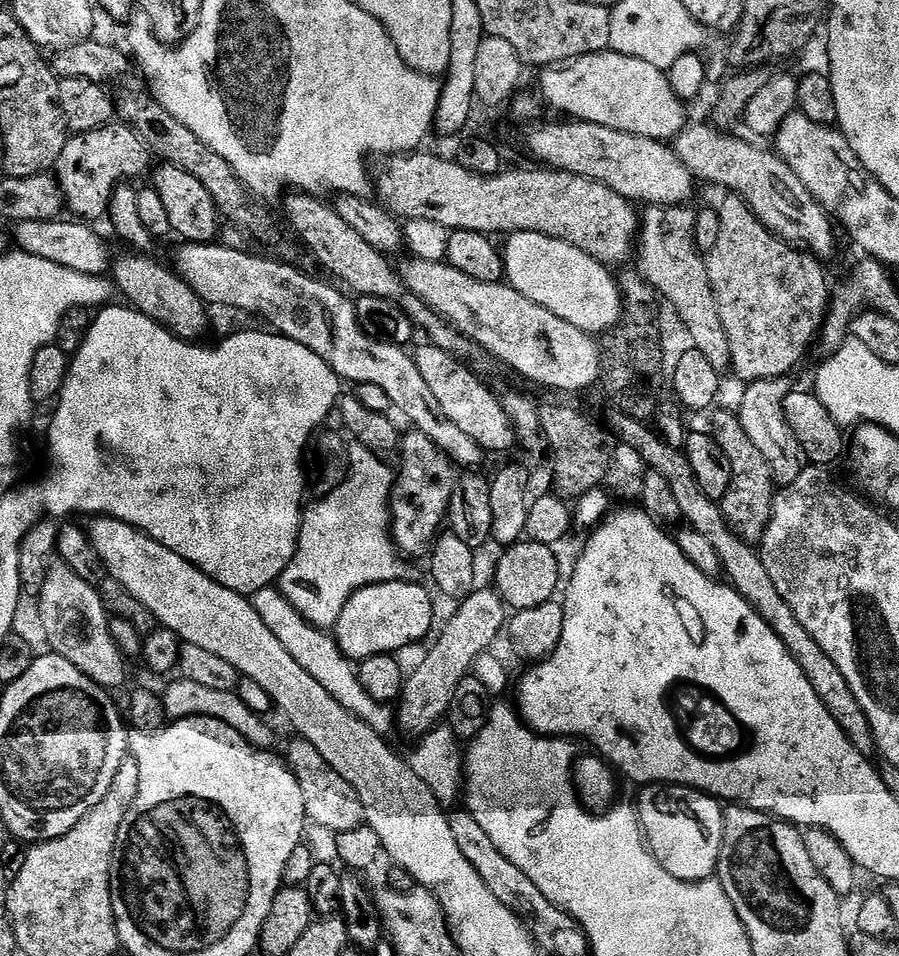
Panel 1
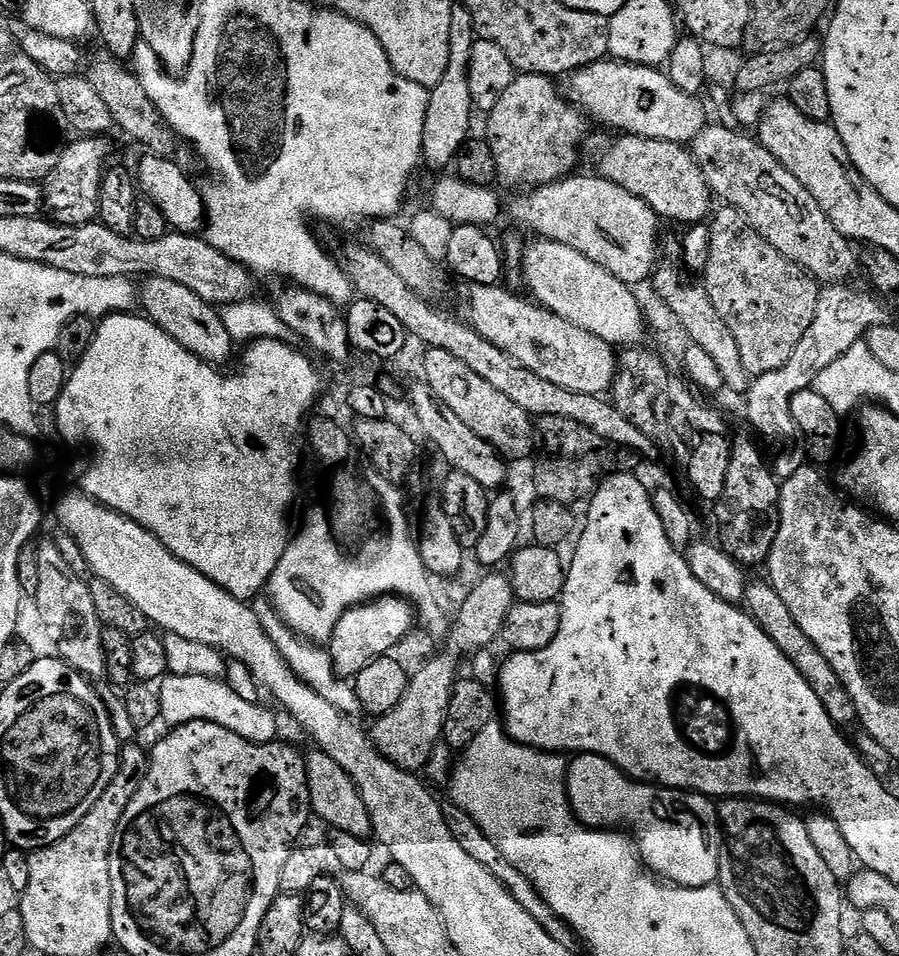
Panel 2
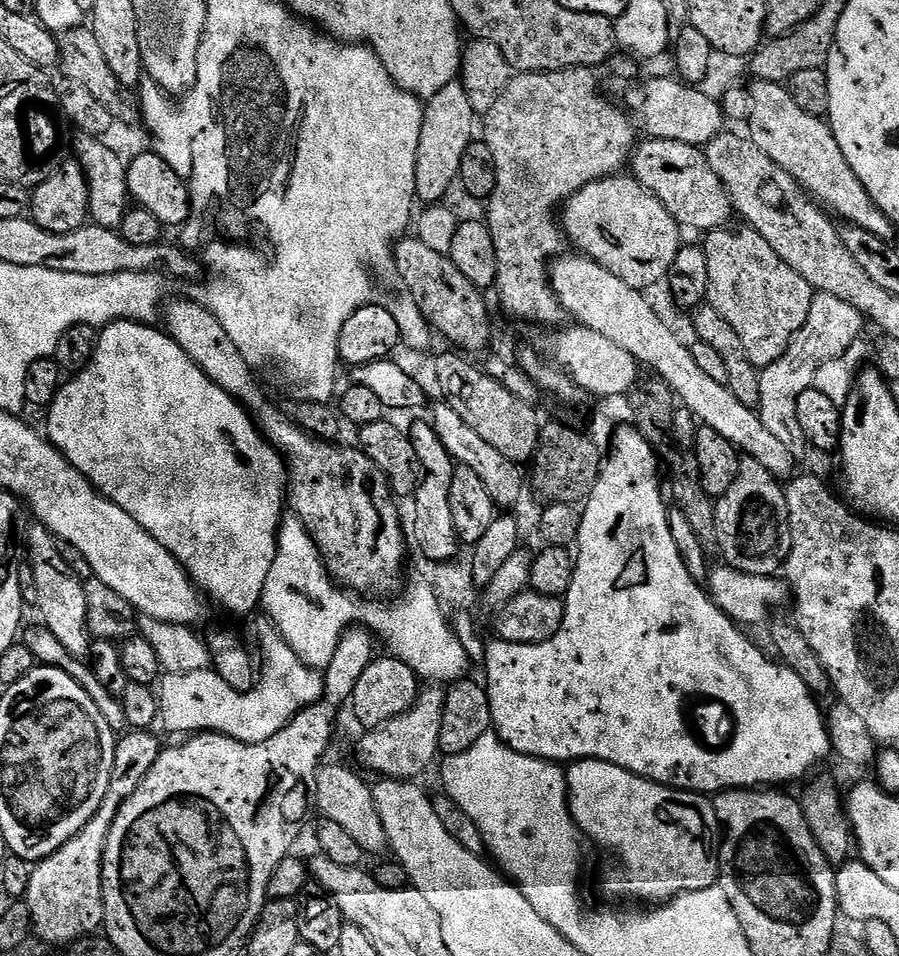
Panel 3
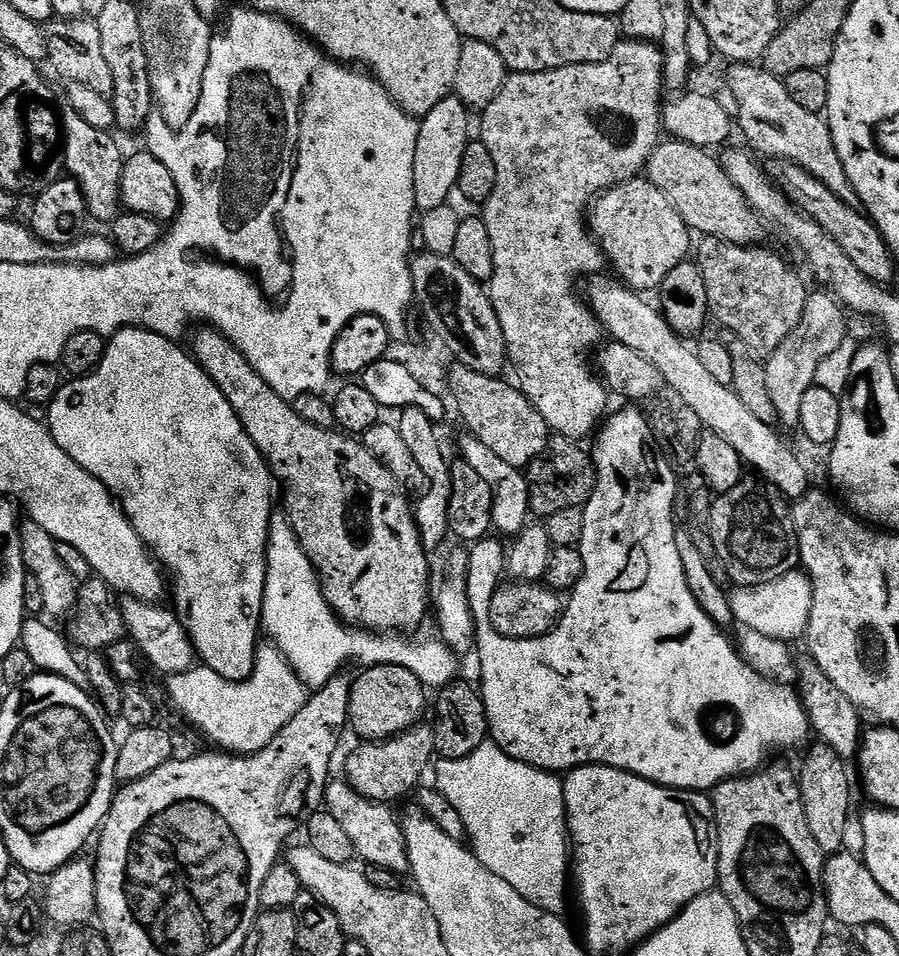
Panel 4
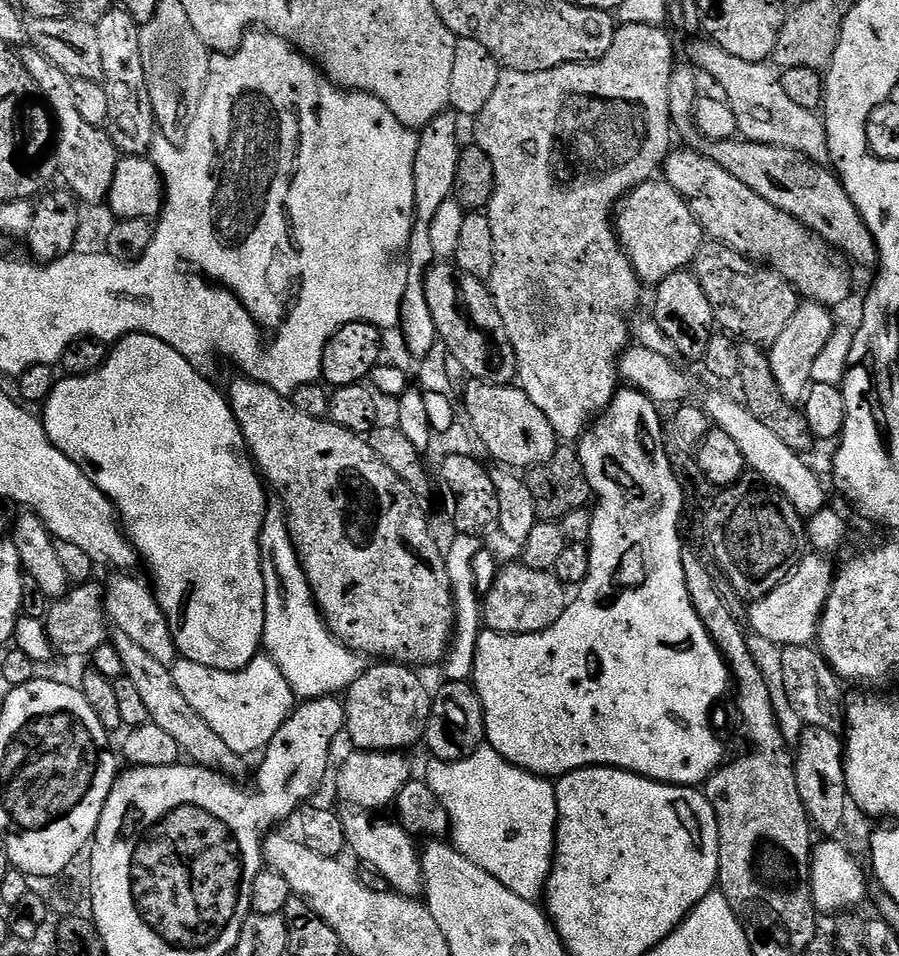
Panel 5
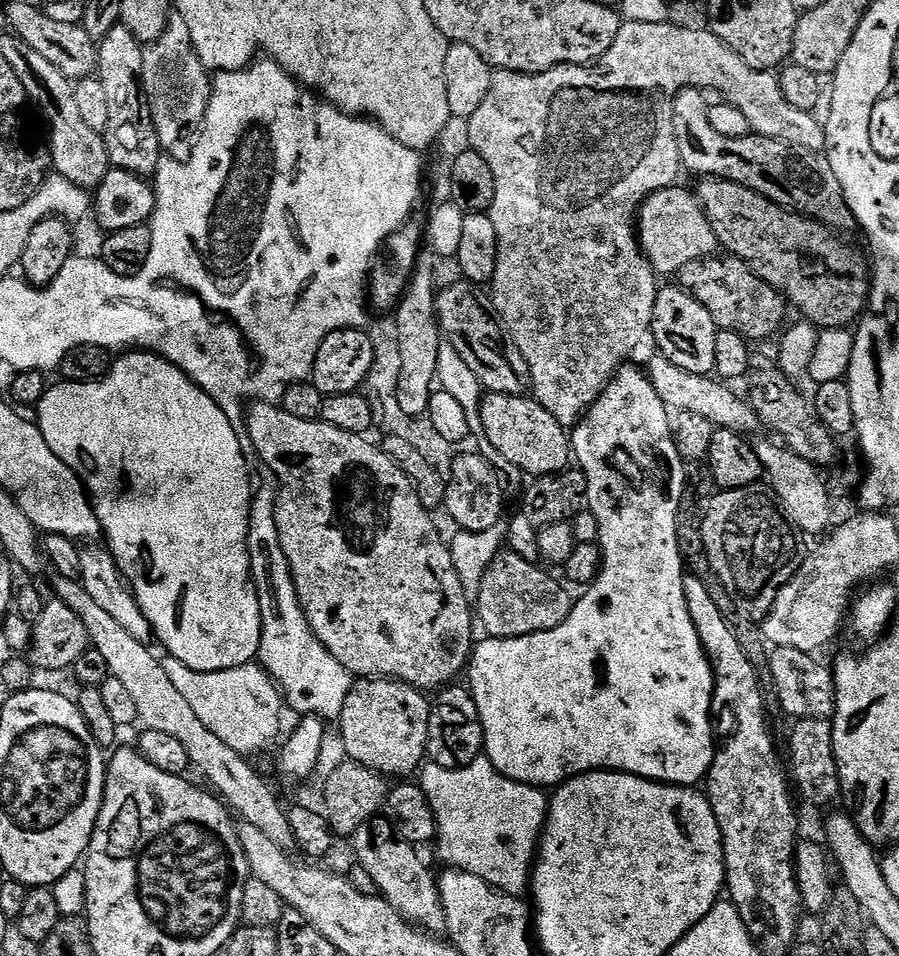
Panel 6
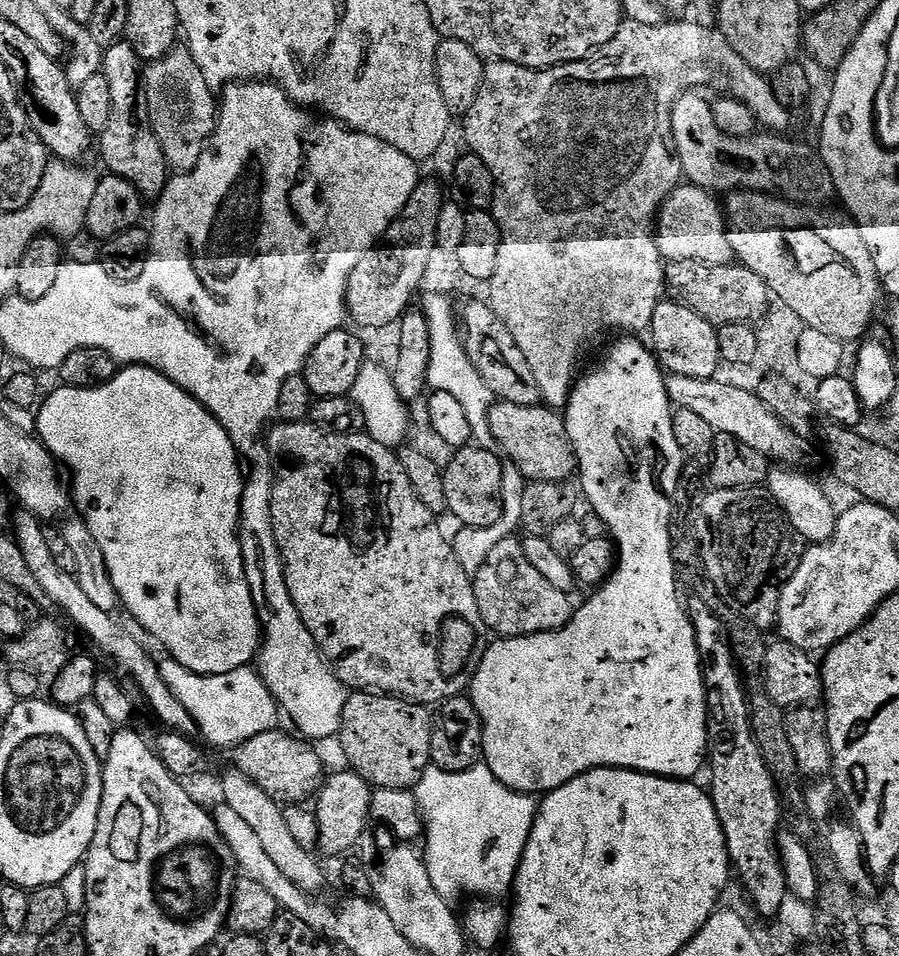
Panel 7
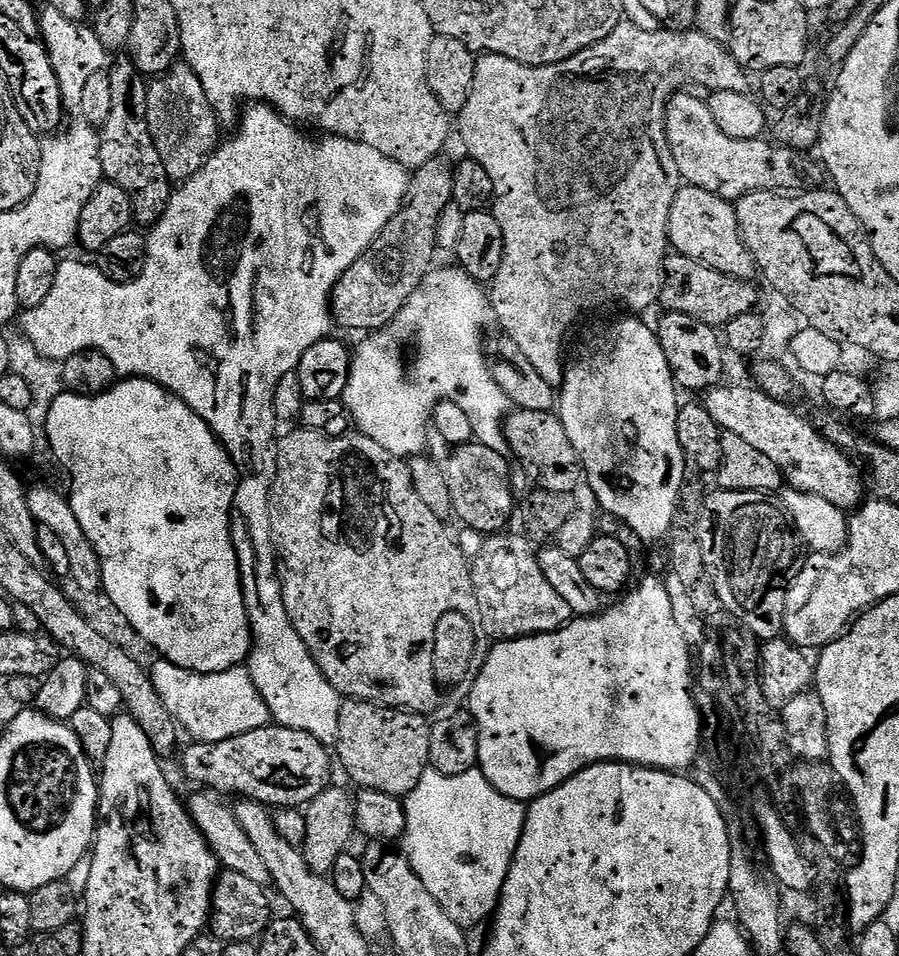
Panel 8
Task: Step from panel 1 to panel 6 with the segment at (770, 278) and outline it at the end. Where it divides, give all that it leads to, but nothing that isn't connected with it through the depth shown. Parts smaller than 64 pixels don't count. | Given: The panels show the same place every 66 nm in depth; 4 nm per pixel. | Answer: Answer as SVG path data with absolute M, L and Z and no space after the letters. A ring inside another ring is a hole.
M713 254L682 266L678 284L710 312L720 330L732 328L749 342L772 335L775 337L781 331L780 323L784 320L786 309L784 297L765 280L758 278L750 265L743 264L731 254Z

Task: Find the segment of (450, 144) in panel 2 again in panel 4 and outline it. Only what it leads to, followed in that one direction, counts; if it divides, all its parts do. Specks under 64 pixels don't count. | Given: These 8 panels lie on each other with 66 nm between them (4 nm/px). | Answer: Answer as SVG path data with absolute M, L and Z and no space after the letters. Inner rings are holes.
M454 94L438 102L419 121L418 141L414 152L414 198L421 213L446 204L456 189L462 154L468 143L466 124L470 110Z

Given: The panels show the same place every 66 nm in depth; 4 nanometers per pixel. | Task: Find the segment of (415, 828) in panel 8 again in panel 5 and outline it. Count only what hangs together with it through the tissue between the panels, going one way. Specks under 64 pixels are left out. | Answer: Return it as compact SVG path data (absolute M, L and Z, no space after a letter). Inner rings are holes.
M487 746L477 748L476 752L462 761L448 764L445 761L432 758L428 762L429 772L428 776L426 775L426 783L432 787L434 794L438 794L438 802L442 802L442 806L446 806L446 814L450 821L450 840L454 847L470 862L474 862L474 866L478 866L482 870L486 870L486 874L498 878L498 882L502 882L502 886L506 886L506 890L514 890L514 894L518 894L518 898L526 898L533 902L539 901L545 895L548 887L548 876L552 873L552 862L556 855L556 822L558 817L556 814L555 783L551 779L535 776L533 772L527 772L506 762L493 748Z

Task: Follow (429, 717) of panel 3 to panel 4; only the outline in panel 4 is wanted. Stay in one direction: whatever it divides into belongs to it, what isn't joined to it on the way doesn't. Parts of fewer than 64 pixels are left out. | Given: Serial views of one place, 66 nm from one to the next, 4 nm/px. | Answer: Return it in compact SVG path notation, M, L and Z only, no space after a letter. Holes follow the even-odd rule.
M413 726L383 740L360 742L354 752L345 755L342 760L343 775L349 786L366 799L377 802L392 802L395 796L404 796L408 791L411 793L421 783L419 780L423 778L424 771L427 768L429 771L436 751L433 729L424 727Z

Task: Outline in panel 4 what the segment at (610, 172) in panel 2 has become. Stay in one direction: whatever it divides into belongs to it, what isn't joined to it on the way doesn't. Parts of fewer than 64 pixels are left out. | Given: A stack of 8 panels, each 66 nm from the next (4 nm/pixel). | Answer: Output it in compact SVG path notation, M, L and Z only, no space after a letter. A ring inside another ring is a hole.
M675 138L665 139L648 160L646 178L682 214L689 229L701 237L713 236L731 244L756 246L766 233L766 225L760 215L746 202L742 190L730 182L719 159L709 149L699 148Z

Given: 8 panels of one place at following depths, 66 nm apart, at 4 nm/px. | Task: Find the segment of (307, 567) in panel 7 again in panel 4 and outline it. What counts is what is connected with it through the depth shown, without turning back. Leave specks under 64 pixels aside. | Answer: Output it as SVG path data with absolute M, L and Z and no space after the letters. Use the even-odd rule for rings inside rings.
M200 326L197 329L196 333L194 333L195 331L191 333L191 336L193 335L192 348L190 347L191 355L200 365L200 369L212 379L214 386L218 386L218 390L222 390L222 394L226 398L226 402L230 402L234 414L238 414L238 422L242 422L242 426L248 431L250 438L264 453L264 459L268 461L268 467L272 470L279 491L280 488L284 491L282 510L287 514L290 526L294 530L306 558L310 558L310 562L320 578L320 588L333 612L349 626L363 626L368 630L412 630L408 628L414 627L427 614L428 608L430 612L430 592L428 596L428 559L430 556L424 549L419 528L413 516L413 505L410 500L408 502L407 498L409 499L409 497L406 495L405 489L400 487L400 483L388 473L386 466L382 466L382 462L378 462L378 458L374 458L374 454L370 454L370 450L366 450L366 446L355 435L345 434L343 431L331 428L319 428L300 417L292 409L291 403L278 395L264 381L262 374L258 374L258 370L254 370L254 366L250 366L250 362L246 362L242 350L238 350L238 346L234 346L234 342L230 342L230 338L226 338L218 329L211 326Z

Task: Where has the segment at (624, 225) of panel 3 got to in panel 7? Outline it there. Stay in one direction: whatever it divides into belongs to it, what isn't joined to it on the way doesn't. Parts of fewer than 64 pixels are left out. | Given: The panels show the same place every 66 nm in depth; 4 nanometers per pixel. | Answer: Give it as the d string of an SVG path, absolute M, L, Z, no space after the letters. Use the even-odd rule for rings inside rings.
M681 183L666 198L656 221L656 241L665 261L697 260L703 264L731 264L734 260L726 212L709 189Z

